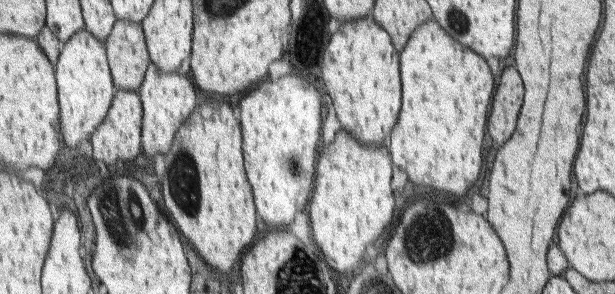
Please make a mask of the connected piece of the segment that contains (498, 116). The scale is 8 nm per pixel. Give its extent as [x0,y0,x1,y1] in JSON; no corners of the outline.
[488,66,526,145]

